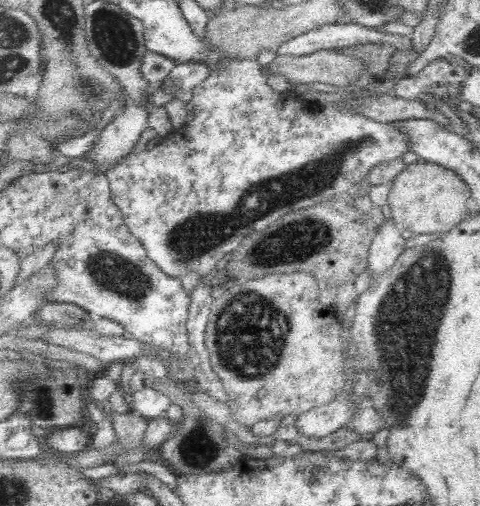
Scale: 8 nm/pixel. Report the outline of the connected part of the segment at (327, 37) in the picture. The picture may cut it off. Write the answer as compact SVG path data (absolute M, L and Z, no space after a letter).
M334 24L295 36L274 50L280 55L305 55L317 50L339 49L366 43L394 43L400 52L412 48L410 36L380 32L360 24Z

